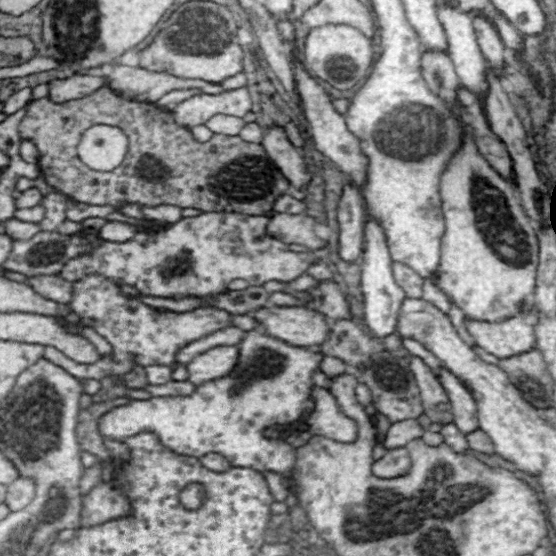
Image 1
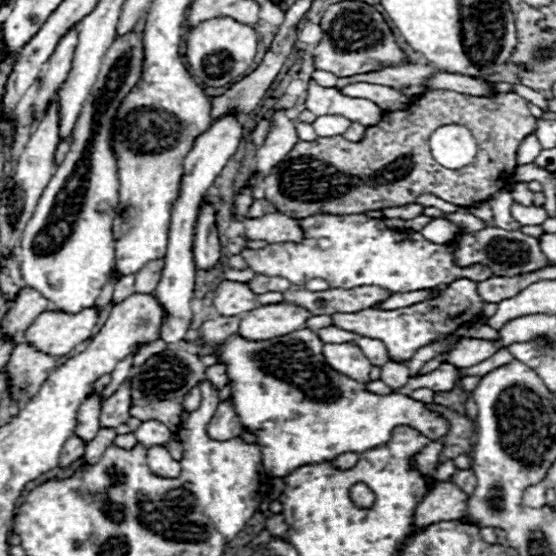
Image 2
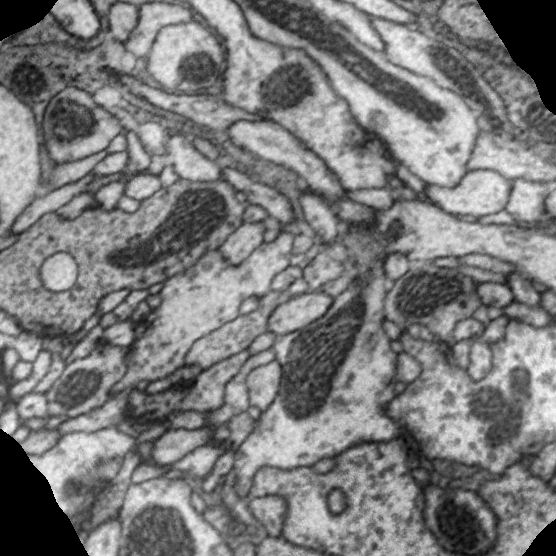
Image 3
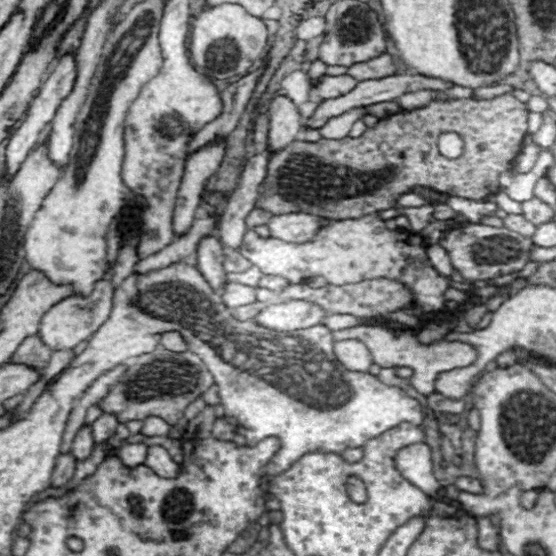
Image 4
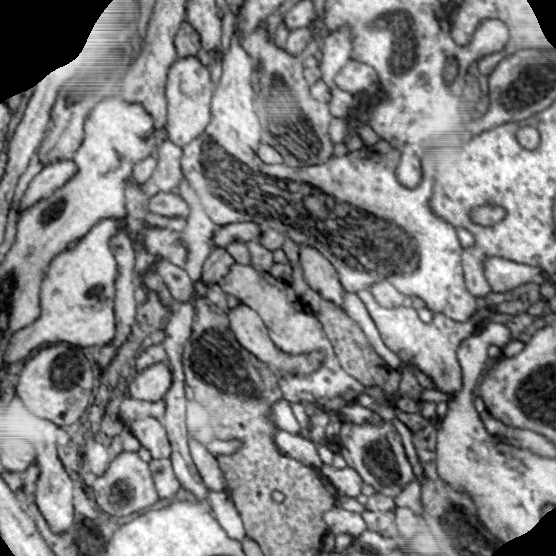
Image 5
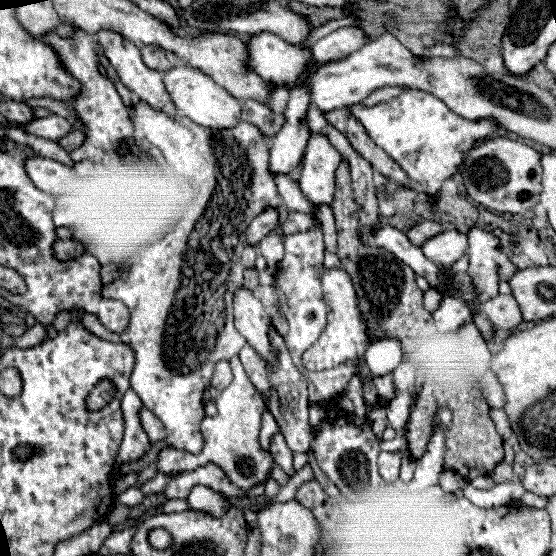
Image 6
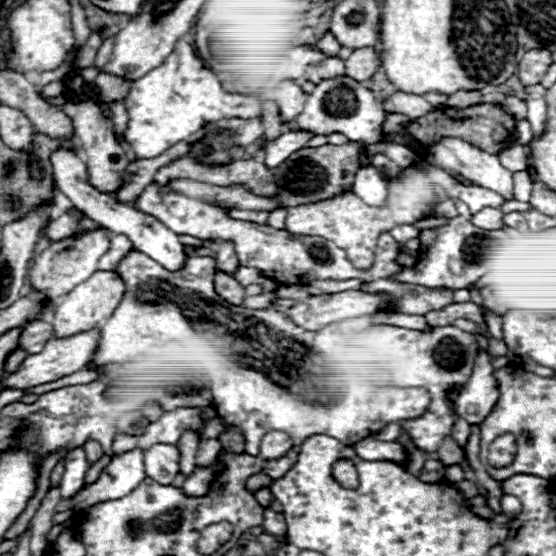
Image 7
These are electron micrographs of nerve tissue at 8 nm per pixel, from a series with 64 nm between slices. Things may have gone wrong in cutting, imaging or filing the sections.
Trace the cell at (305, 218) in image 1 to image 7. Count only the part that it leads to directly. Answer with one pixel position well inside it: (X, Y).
(354, 228)

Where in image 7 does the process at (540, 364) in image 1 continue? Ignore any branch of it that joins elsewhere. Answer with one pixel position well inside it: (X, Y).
(35, 334)

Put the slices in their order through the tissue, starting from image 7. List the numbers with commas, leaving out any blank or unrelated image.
7, 6, 5, 4, 3, 2, 1

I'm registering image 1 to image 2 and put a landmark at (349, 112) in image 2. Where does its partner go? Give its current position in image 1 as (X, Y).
(206, 112)

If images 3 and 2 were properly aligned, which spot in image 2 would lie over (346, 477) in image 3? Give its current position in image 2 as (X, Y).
(338, 479)

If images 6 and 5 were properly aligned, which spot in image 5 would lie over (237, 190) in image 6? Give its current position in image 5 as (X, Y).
(235, 191)

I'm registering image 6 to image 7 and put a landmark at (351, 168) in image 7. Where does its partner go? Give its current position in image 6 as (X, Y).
(402, 323)

